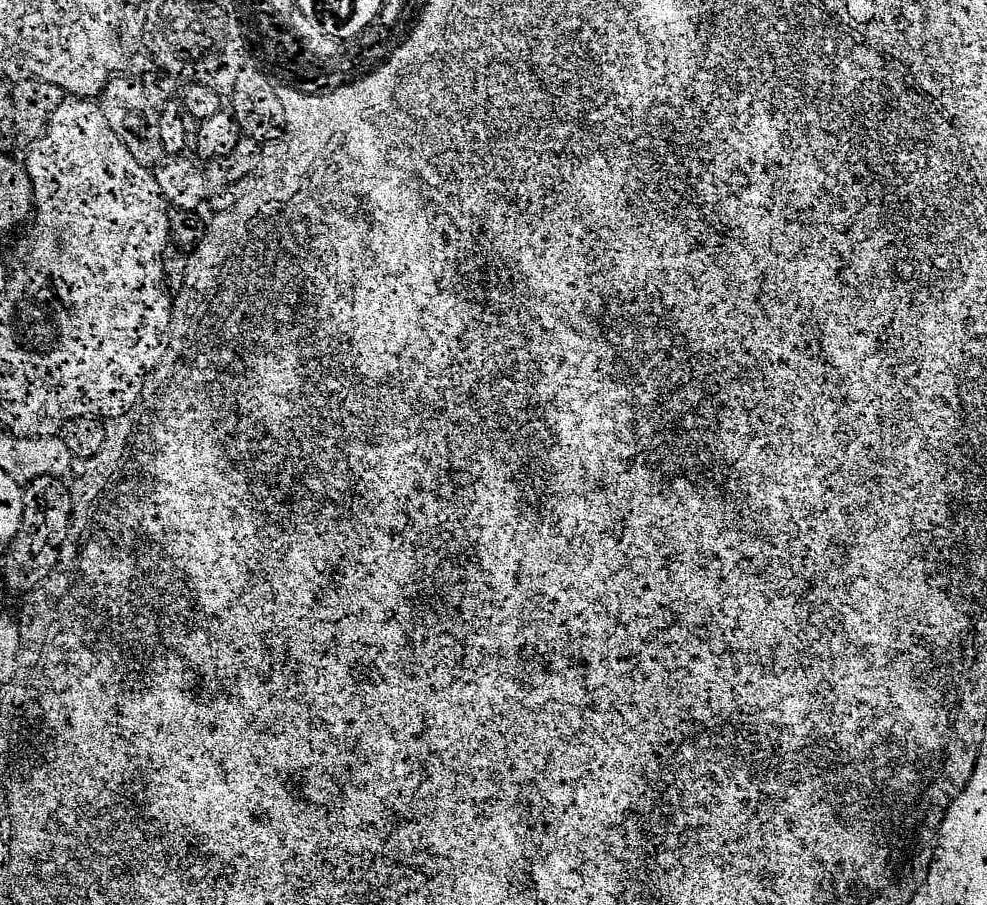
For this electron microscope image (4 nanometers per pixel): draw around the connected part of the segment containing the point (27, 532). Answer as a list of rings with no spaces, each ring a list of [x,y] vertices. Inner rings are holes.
[[[43,476],[33,480],[24,488],[24,518],[20,521],[20,529],[8,552],[2,557],[4,564],[4,584],[12,592],[28,592],[48,572],[48,567],[58,560],[58,553],[64,547],[68,531],[72,525],[72,488],[64,485],[63,479],[55,476]]]

